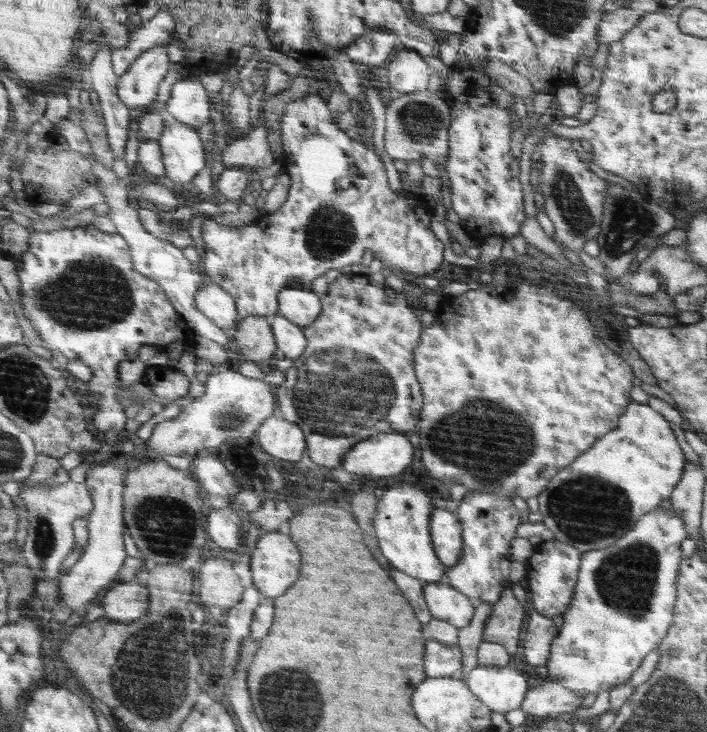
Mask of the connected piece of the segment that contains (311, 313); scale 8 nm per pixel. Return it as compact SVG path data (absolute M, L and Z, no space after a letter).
M288 286L279 295L279 314L301 327L310 326L321 316L320 298L302 286Z

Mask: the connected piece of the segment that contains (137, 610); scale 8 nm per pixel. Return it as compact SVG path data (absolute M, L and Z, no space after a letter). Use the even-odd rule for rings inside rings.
M145 579L112 585L101 604L104 616L131 623L150 614L150 588Z

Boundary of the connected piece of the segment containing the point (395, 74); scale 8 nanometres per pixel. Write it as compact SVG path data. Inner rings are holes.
M403 48L388 62L389 86L402 94L427 90L428 79L434 71L428 67L421 54Z

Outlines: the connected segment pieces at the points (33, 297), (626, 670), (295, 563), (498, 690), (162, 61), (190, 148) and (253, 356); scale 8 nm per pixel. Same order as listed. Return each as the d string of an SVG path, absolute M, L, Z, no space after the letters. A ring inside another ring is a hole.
M80 223L57 226L48 232L34 232L32 248L13 258L22 282L20 299L26 316L46 342L45 347L60 350L69 360L81 360L93 371L94 376L88 382L87 391L98 409L93 416L93 428L99 434L109 430L126 430L129 419L123 405L118 402L118 389L121 385L118 368L122 362L138 359L144 346L162 348L174 342L182 342L186 352L194 352L198 346L199 334L182 319L165 288L153 278L138 272L132 248L120 232L107 233L97 226Z
M658 508L640 516L636 526L612 546L583 554L571 606L563 614L562 627L558 636L552 640L550 658L545 664L549 673L547 680L560 683L584 696L589 692L610 692L616 686L628 682L642 659L661 646L674 624L678 571L683 554L681 544L687 536L685 523L674 510Z
M268 532L256 541L250 556L252 582L264 596L282 596L298 578L300 552L290 536Z
M478 665L465 678L470 691L493 712L510 712L521 706L529 692L528 680L522 672L510 668Z
M160 44L148 50L124 76L119 77L121 99L130 108L148 106L160 96L160 86L170 74L174 63L170 58L168 44Z
M166 120L166 131L159 140L167 166L166 176L176 185L186 185L204 168L204 146L192 125Z
M250 315L240 320L230 333L232 337L231 344L234 344L233 349L236 350L238 348L240 350L239 353L242 354L242 360L246 358L246 360L251 360L259 365L271 363L277 343L270 317Z

